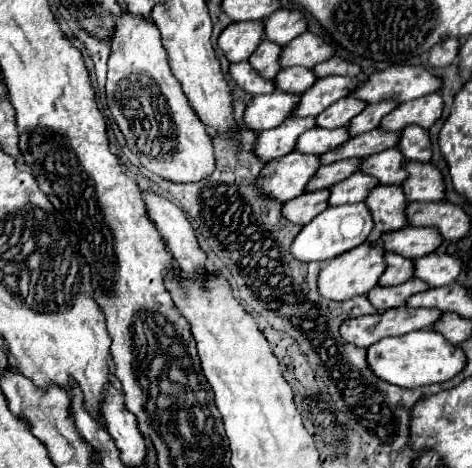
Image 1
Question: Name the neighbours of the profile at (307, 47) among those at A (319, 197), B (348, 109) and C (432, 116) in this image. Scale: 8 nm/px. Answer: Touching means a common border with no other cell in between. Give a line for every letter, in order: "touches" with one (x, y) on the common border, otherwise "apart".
A: apart
B: apart
C: apart

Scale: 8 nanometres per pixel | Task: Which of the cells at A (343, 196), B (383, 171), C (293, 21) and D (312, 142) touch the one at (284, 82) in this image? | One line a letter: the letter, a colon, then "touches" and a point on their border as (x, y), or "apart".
A: apart
B: apart
C: apart
D: apart

